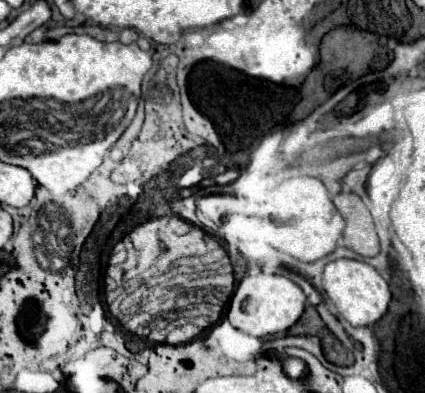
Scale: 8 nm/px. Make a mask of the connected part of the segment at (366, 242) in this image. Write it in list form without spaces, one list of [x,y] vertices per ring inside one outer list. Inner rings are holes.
[[[342,191],[334,197],[336,209],[346,221],[344,245],[362,257],[374,257],[380,251],[374,221],[356,193]]]

